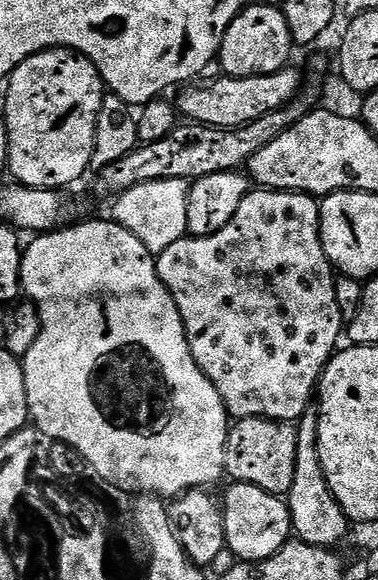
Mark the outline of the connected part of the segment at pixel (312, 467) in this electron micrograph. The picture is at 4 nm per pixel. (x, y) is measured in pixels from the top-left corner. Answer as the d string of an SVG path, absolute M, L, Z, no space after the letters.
M311 408L305 410L296 423L298 443L296 444L296 476L292 476L292 488L288 495L290 507L290 525L297 541L307 542L313 546L338 548L352 529L352 523L342 511L320 464L318 447L318 412Z

